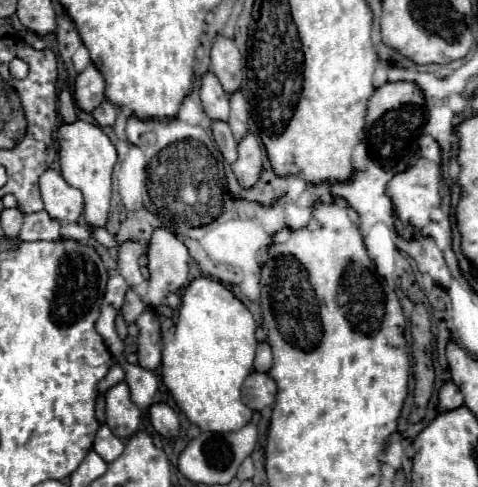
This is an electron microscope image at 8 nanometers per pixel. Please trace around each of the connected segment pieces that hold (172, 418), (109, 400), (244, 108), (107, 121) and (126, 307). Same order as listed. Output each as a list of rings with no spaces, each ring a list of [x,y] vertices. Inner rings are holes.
[[[160,403],[160,405],[152,405],[150,407],[150,421],[152,421],[152,427],[166,439],[170,437],[176,437],[178,435],[178,429],[180,429],[180,421],[178,421],[178,415],[172,407],[168,407],[166,403]]]
[[[122,381],[110,387],[104,399],[106,399],[106,425],[120,439],[132,437],[139,430],[142,413],[130,399],[130,387]]]
[[[234,93],[230,97],[230,119],[228,119],[228,125],[234,133],[234,139],[240,141],[246,137],[248,133],[248,103],[246,99],[242,97],[242,93]]]
[[[104,101],[100,107],[96,107],[94,111],[92,111],[92,117],[96,119],[96,123],[100,125],[100,127],[106,127],[106,125],[114,125],[114,121],[116,121],[116,115],[118,115],[118,107],[116,105],[112,105],[110,101]]]
[[[130,289],[126,293],[126,299],[124,299],[124,305],[122,305],[122,315],[124,315],[124,321],[130,325],[138,319],[138,315],[142,315],[142,311],[146,311],[146,305],[142,303],[142,299]]]

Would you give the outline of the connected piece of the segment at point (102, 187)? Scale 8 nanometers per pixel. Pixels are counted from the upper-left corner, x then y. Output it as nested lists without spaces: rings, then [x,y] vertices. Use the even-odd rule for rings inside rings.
[[[76,121],[58,129],[60,167],[68,185],[76,187],[84,195],[84,219],[90,227],[106,227],[110,197],[112,197],[112,169],[116,165],[116,149],[98,125]]]

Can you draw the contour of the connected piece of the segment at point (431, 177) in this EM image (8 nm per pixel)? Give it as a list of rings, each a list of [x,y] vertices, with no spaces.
[[[420,157],[408,171],[396,175],[390,183],[388,183],[388,191],[386,191],[394,203],[396,209],[396,217],[408,225],[412,225],[416,231],[420,231],[424,225],[430,223],[430,211],[440,205],[442,195],[440,195],[440,167],[426,161],[424,157]]]

